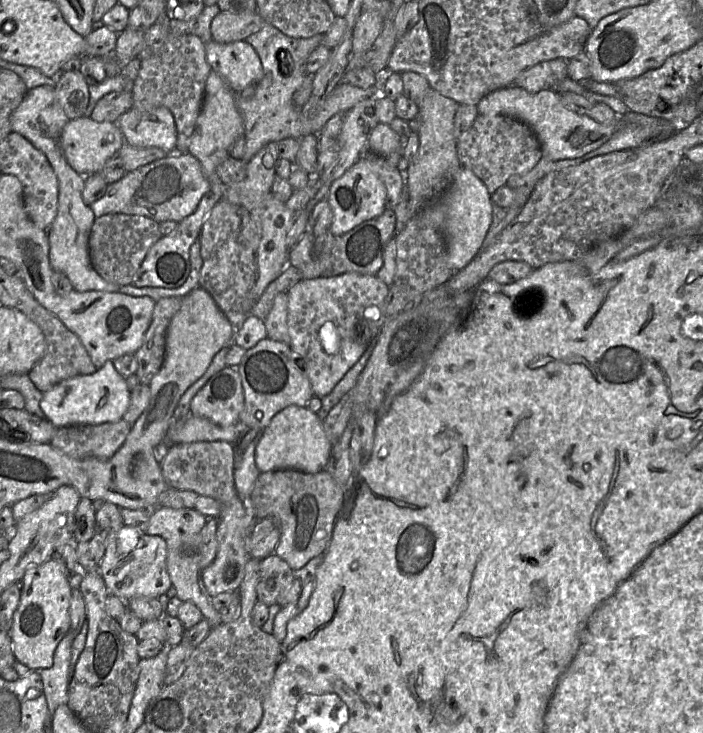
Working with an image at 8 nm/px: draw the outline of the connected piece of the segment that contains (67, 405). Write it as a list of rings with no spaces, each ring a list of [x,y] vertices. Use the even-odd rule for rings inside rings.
[[[107,360],[93,374],[68,378],[42,393],[40,407],[55,427],[116,422],[127,411],[131,394],[126,379],[117,372],[112,360]]]

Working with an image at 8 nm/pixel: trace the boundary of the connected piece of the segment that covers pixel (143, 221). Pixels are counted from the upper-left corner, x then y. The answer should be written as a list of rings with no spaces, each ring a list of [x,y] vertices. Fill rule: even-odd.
[[[111,213],[96,217],[88,241],[91,264],[109,283],[119,286],[132,284],[149,249],[162,236],[159,223],[146,216]]]

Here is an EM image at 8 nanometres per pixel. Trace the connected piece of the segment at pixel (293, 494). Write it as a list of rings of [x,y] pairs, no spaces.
[[[295,469],[260,472],[249,495],[256,520],[277,520],[280,540],[274,554],[292,570],[304,567],[327,549],[343,498],[344,489],[327,470],[318,473],[305,473]]]

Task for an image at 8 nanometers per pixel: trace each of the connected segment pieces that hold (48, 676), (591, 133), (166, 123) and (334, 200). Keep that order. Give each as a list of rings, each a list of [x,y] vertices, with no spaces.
[[[69,631],[55,650],[53,665],[36,670],[42,678],[50,716],[60,705],[68,703],[69,667],[74,638],[74,631]]]
[[[514,84],[489,93],[479,101],[477,108],[482,115],[503,115],[527,124],[541,145],[542,155],[551,161],[580,158],[592,152],[606,143],[622,125],[622,117],[613,123],[604,124],[591,119],[585,113],[570,109],[555,89],[531,93]]]
[[[158,106],[148,111],[131,108],[117,120],[125,142],[142,148],[160,148],[174,153],[177,146],[177,129],[171,111]]]
[[[361,158],[331,184],[328,202],[333,211],[330,231],[335,237],[339,237],[361,223],[380,216],[388,206],[387,189],[381,178],[372,170],[370,162]]]

